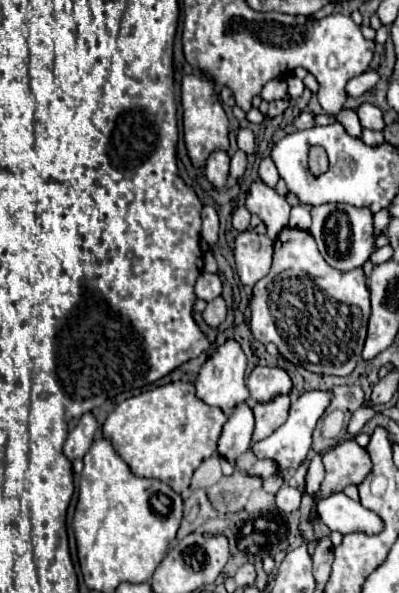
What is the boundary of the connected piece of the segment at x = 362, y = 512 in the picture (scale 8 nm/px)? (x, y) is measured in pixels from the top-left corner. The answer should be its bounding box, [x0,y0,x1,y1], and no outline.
[317,493,383,535]

